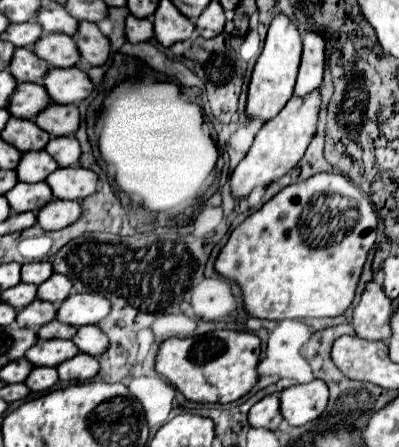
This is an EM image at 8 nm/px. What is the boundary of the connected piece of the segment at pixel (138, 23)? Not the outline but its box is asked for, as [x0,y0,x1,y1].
[127,16,153,44]

